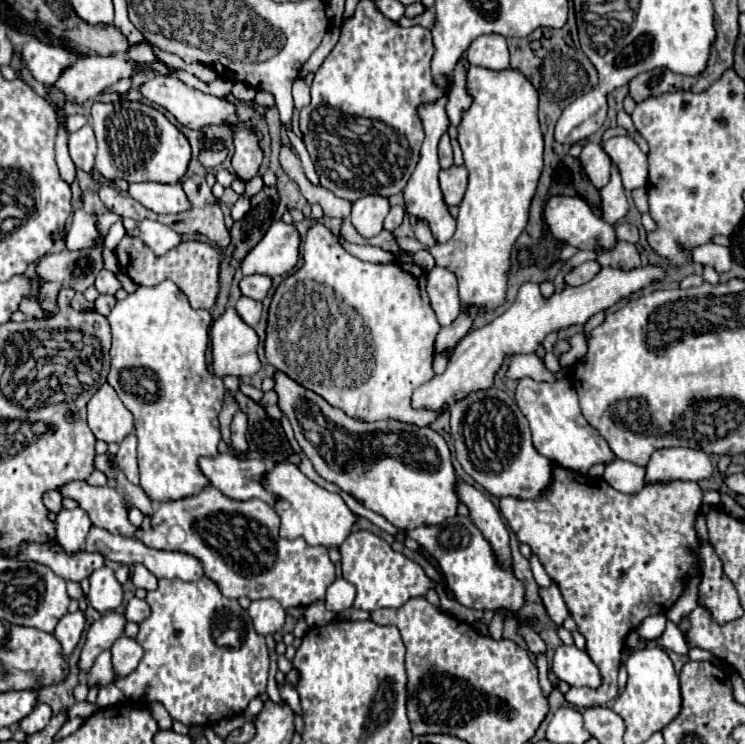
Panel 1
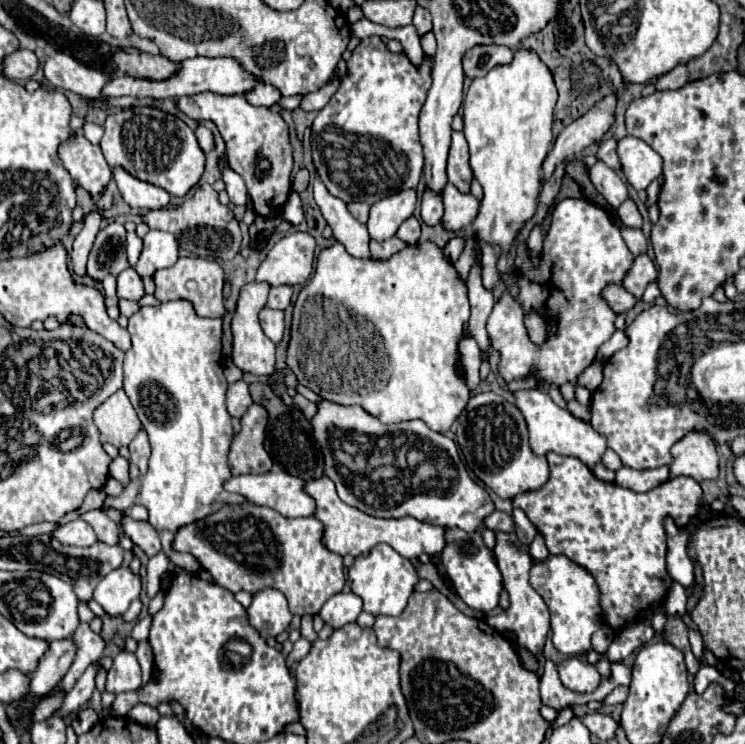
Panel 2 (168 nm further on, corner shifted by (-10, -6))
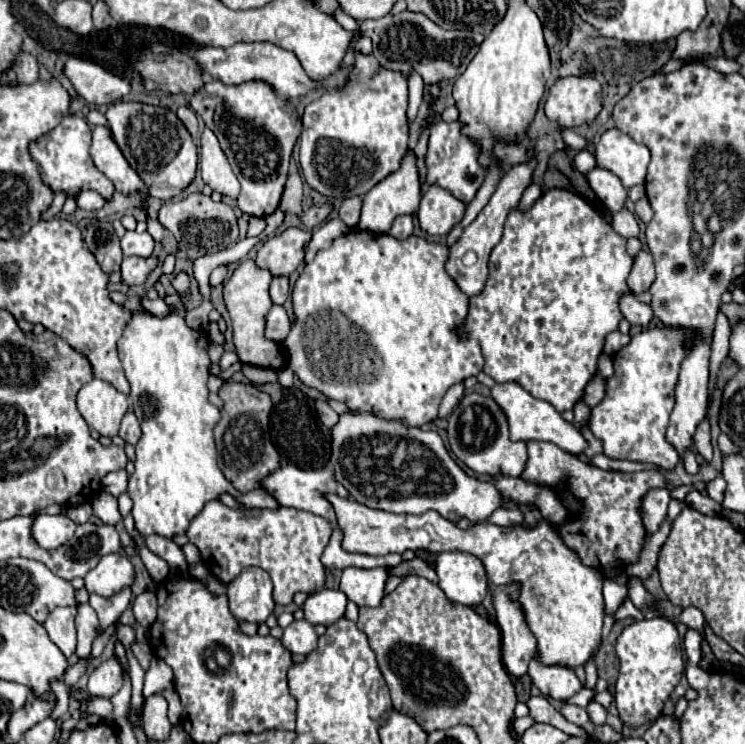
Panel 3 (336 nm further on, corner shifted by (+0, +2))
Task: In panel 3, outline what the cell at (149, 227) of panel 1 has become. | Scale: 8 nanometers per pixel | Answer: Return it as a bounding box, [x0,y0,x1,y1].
[121,231,153,257]

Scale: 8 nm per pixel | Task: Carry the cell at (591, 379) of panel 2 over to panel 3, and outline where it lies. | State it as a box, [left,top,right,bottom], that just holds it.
[599,353,615,379]

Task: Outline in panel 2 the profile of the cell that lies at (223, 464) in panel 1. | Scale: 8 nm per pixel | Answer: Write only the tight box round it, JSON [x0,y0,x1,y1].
[225,471,315,517]

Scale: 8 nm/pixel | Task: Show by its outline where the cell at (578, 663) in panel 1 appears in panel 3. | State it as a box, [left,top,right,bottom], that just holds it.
[527,659,583,701]

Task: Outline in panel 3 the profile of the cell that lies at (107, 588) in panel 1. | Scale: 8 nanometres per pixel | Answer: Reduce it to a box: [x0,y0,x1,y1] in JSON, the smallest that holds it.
[85,553,133,597]

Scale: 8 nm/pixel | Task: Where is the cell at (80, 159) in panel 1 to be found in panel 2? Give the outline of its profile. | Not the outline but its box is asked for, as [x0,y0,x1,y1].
[59,133,111,197]

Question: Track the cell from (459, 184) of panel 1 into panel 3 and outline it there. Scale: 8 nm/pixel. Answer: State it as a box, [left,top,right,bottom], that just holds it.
[417,185,465,235]

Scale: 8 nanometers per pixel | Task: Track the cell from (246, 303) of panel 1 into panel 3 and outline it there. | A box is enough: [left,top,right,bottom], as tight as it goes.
[265,305,291,343]

